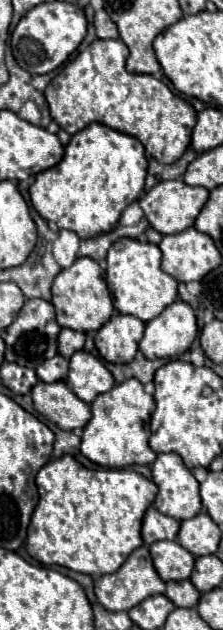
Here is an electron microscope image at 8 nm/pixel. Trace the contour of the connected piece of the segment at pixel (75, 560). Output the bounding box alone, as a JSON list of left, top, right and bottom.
[27,458,157,576]

